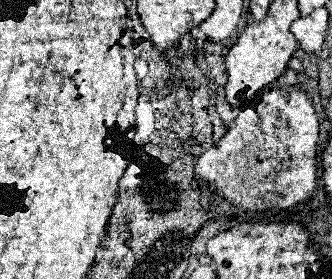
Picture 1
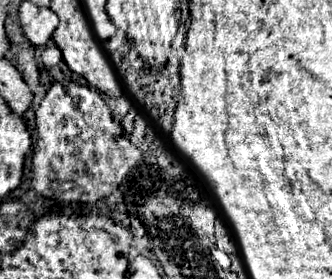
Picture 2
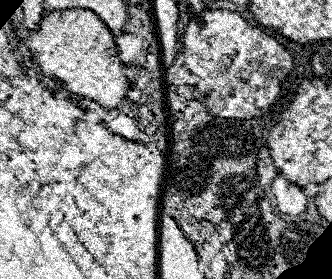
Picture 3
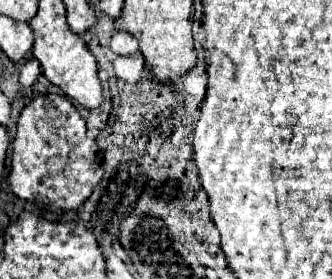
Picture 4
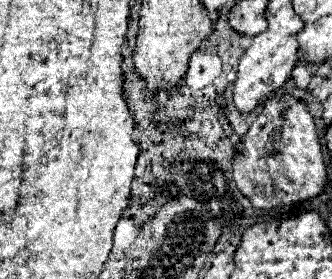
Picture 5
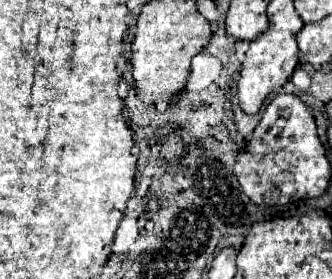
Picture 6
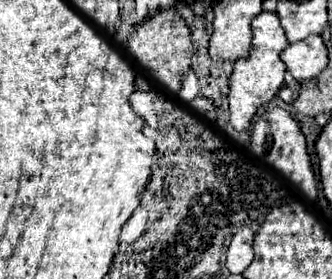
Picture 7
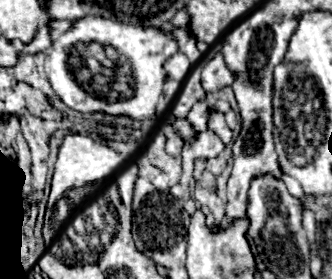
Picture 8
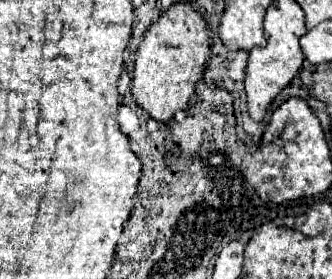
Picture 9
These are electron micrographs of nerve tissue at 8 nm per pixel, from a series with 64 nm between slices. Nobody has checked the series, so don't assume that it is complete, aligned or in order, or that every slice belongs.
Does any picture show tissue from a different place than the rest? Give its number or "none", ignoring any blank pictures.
8

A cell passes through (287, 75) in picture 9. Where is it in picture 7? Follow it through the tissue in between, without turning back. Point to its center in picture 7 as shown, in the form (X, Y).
(256, 80)

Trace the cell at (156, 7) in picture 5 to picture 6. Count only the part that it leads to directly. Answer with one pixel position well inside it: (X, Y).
(170, 31)

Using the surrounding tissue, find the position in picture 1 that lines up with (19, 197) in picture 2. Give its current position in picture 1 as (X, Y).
(327, 204)

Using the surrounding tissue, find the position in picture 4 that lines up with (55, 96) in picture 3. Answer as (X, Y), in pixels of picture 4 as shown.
(206, 18)

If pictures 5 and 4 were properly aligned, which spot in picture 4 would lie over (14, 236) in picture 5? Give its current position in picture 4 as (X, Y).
(317, 236)

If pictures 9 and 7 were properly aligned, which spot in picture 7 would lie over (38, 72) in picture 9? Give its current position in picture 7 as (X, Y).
(48, 62)

